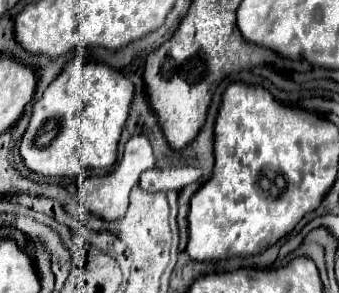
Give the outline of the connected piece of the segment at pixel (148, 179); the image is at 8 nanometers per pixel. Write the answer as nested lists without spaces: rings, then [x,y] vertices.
[[[179,167],[179,169],[151,169],[145,171],[141,175],[139,185],[149,191],[149,193],[157,193],[157,191],[181,191],[183,187],[187,187],[189,183],[195,183],[201,177],[201,169],[199,167]]]

